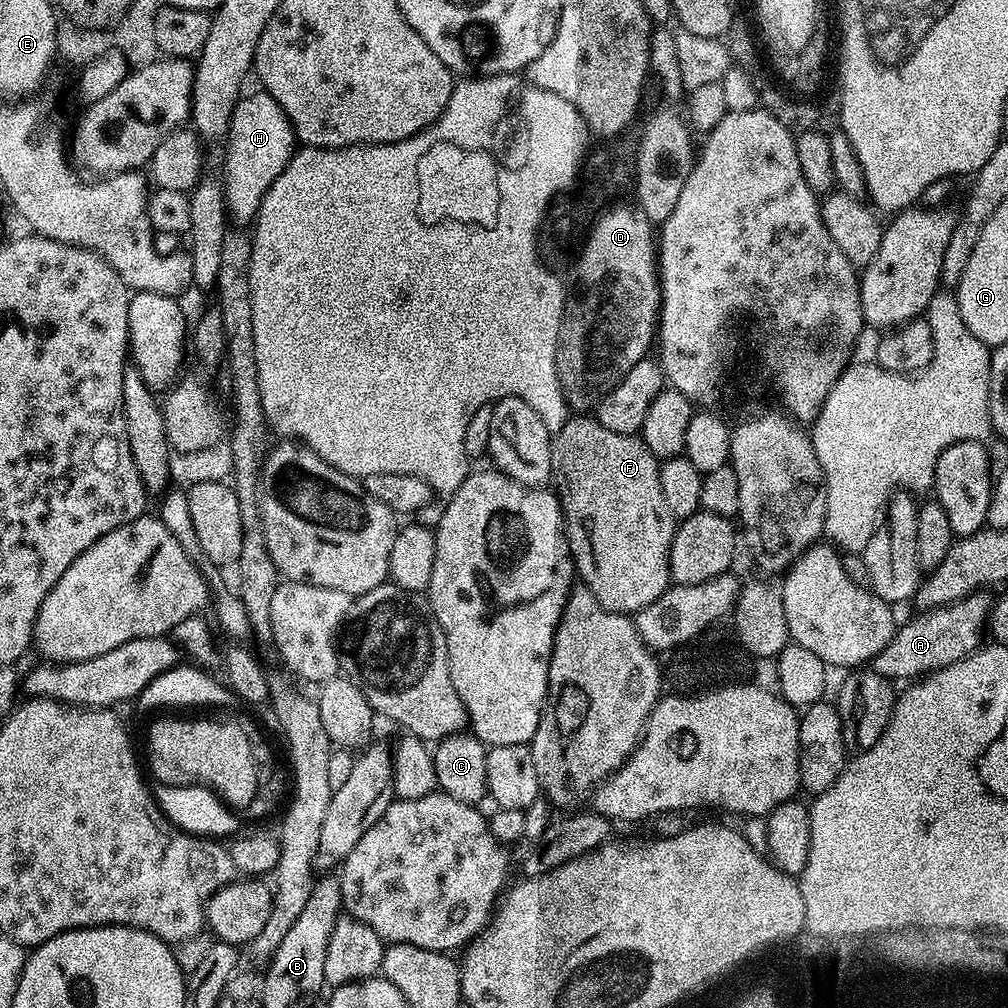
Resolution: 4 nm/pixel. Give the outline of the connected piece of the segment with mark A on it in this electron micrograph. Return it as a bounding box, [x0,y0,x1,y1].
[870,590,994,682]

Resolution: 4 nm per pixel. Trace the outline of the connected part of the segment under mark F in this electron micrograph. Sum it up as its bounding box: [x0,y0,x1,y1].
[552,414,678,614]

